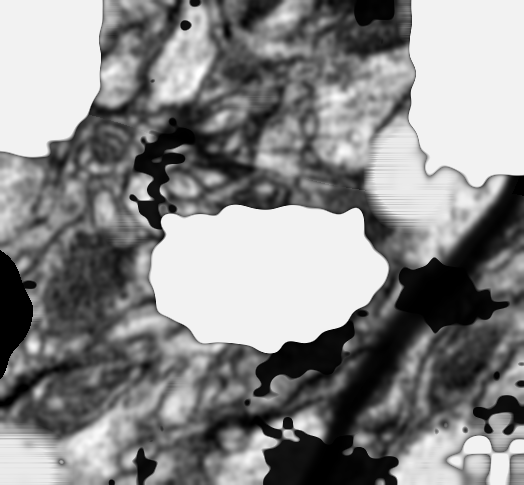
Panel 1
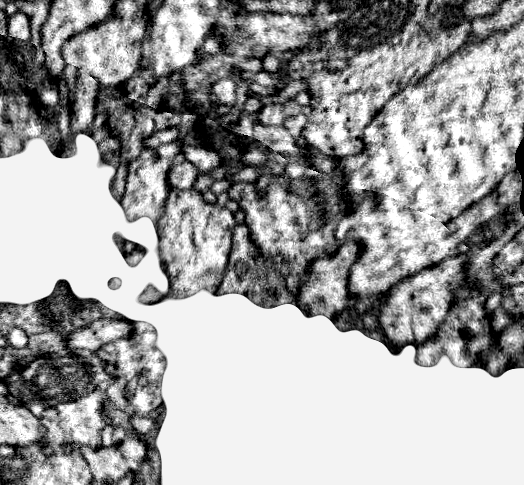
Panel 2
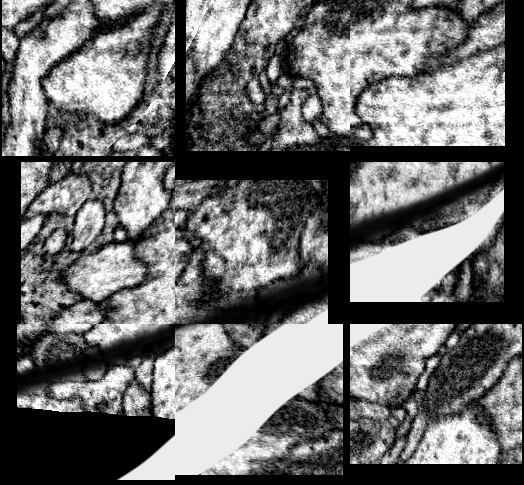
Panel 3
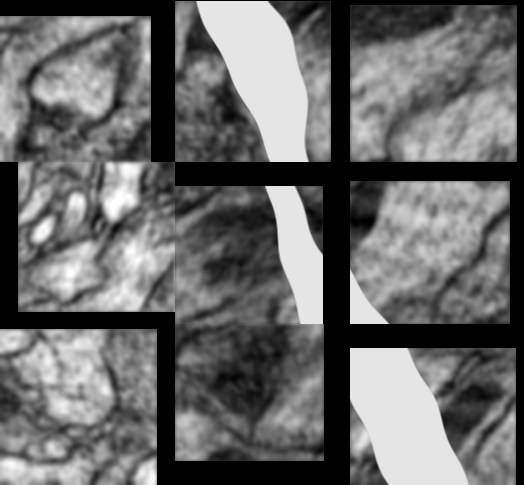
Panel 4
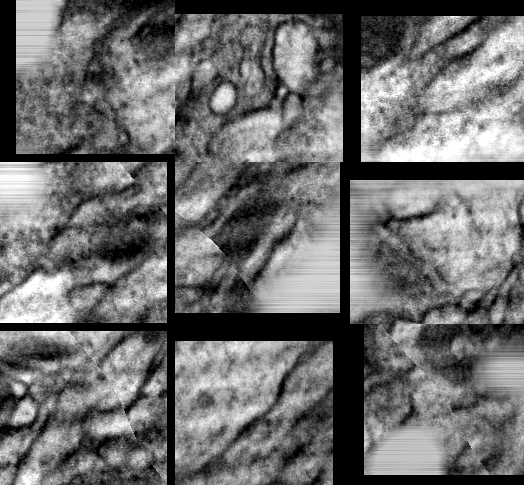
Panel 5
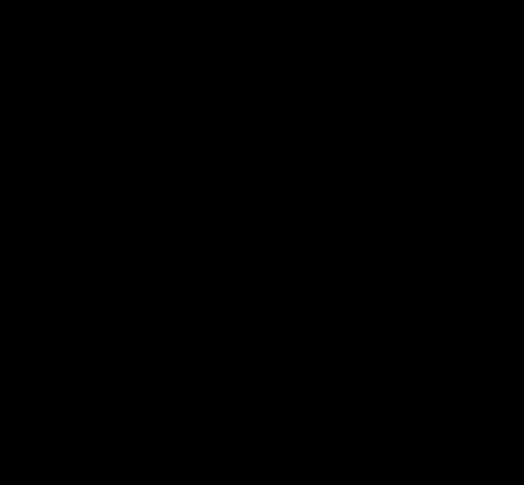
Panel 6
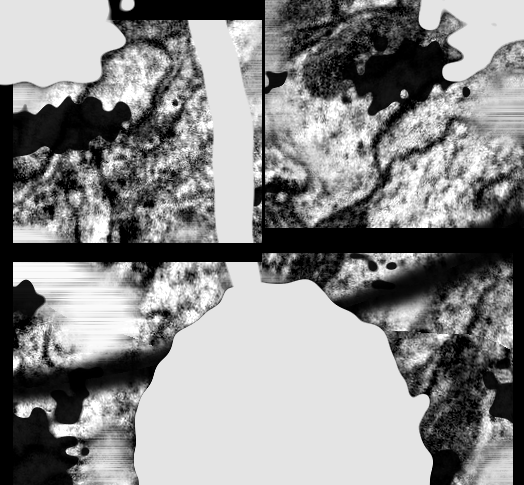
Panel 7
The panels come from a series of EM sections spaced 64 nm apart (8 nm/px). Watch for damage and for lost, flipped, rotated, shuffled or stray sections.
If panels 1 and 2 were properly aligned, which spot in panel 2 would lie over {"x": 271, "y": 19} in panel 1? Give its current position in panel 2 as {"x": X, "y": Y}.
{"x": 275, "y": 6}

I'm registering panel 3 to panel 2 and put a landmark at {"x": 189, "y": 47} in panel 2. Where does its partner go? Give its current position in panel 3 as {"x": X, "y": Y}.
{"x": 220, "y": 50}

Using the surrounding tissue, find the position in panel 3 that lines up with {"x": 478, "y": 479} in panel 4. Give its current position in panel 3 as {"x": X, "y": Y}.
{"x": 472, "y": 447}

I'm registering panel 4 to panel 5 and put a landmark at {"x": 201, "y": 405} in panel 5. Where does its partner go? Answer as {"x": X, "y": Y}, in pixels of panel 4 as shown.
{"x": 408, "y": 256}

